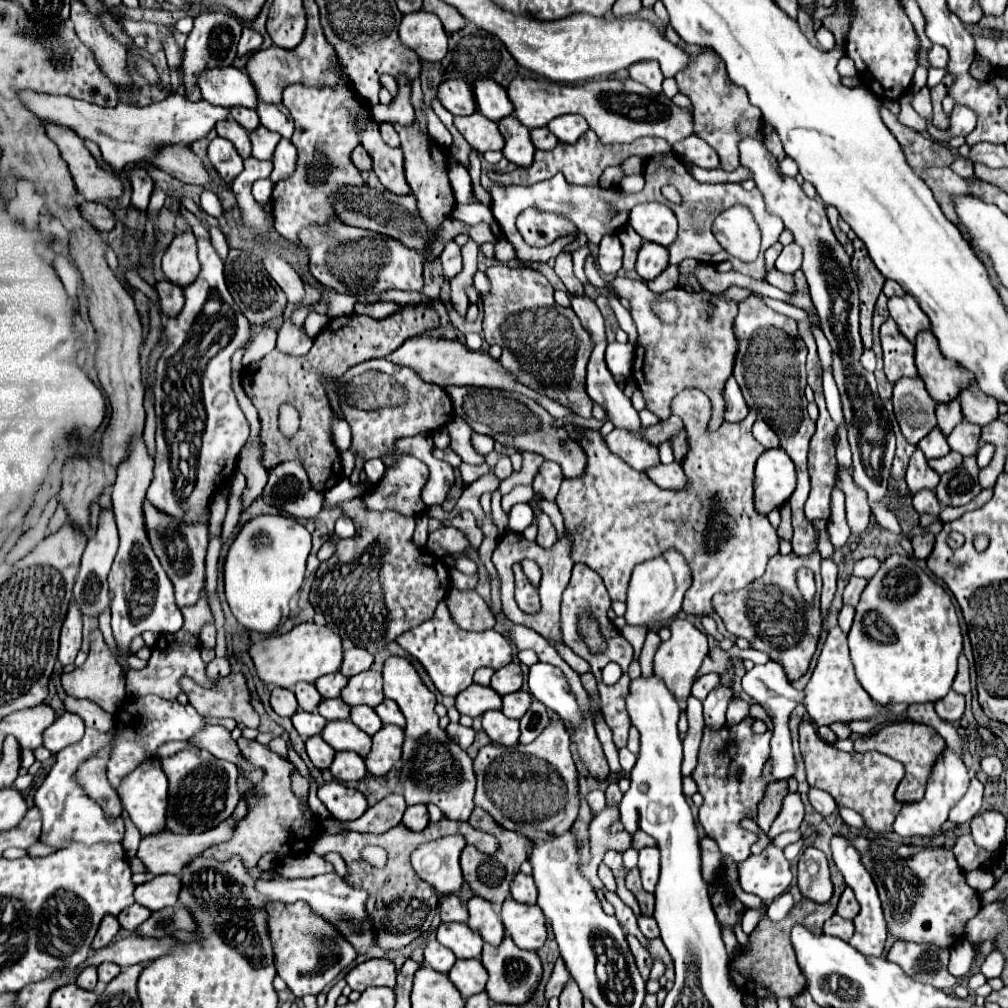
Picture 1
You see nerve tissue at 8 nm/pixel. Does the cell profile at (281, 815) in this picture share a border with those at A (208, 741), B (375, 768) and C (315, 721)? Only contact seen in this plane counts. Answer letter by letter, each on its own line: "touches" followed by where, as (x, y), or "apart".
A: touches (249, 763)
B: apart
C: apart

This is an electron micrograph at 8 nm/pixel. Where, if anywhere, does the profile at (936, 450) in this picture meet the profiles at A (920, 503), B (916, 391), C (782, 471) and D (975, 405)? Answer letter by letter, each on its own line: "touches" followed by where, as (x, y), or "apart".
A: apart
B: touches (925, 436)
C: apart
D: apart

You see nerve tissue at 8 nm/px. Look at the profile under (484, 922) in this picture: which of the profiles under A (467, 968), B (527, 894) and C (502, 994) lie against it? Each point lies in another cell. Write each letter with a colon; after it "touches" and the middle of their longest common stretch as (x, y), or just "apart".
A: apart
B: apart
C: touches (495, 944)

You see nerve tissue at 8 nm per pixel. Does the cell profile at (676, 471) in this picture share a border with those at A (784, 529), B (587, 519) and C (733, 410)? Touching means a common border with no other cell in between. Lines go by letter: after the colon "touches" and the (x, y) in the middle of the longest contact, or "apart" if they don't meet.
A: apart
B: touches (665, 488)
C: apart

